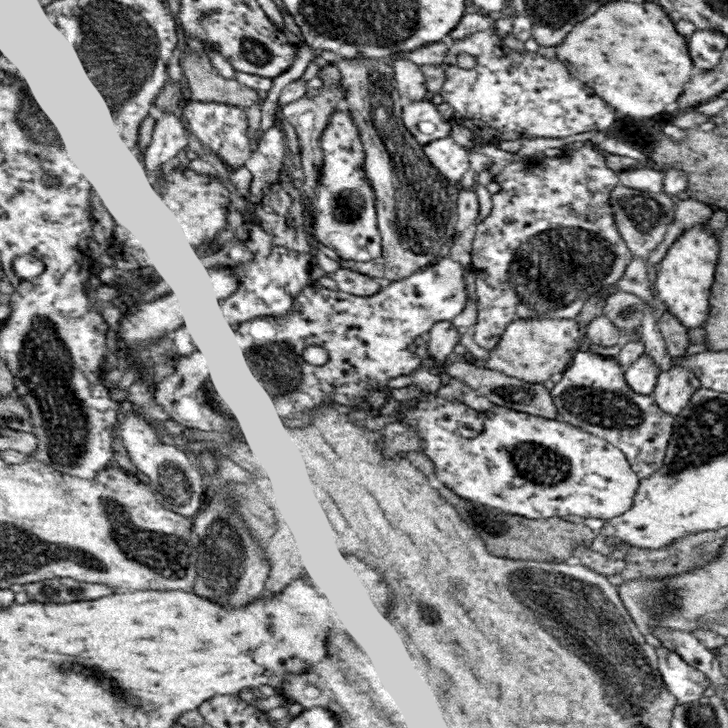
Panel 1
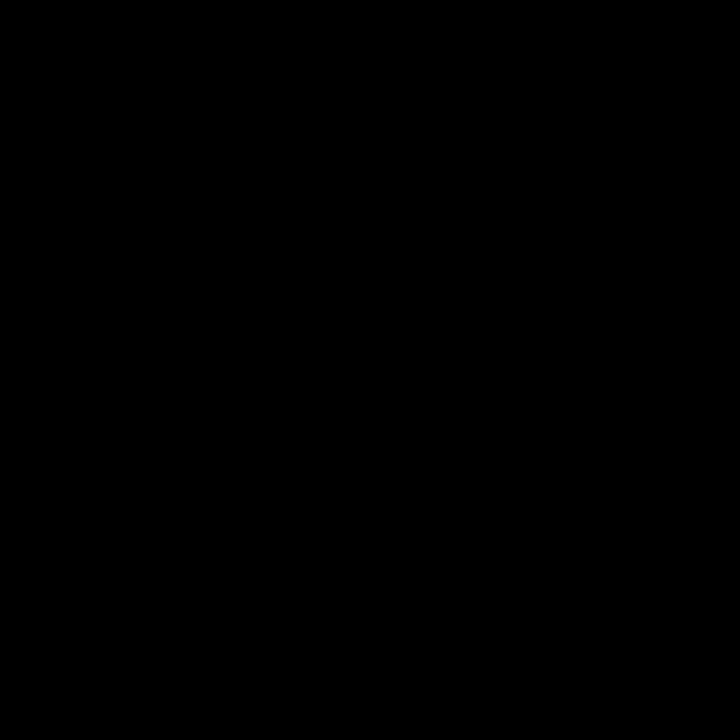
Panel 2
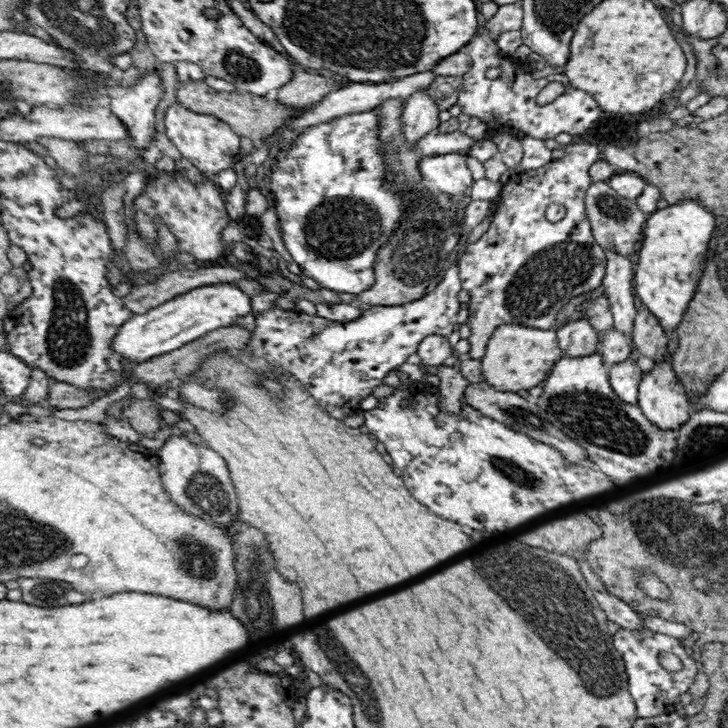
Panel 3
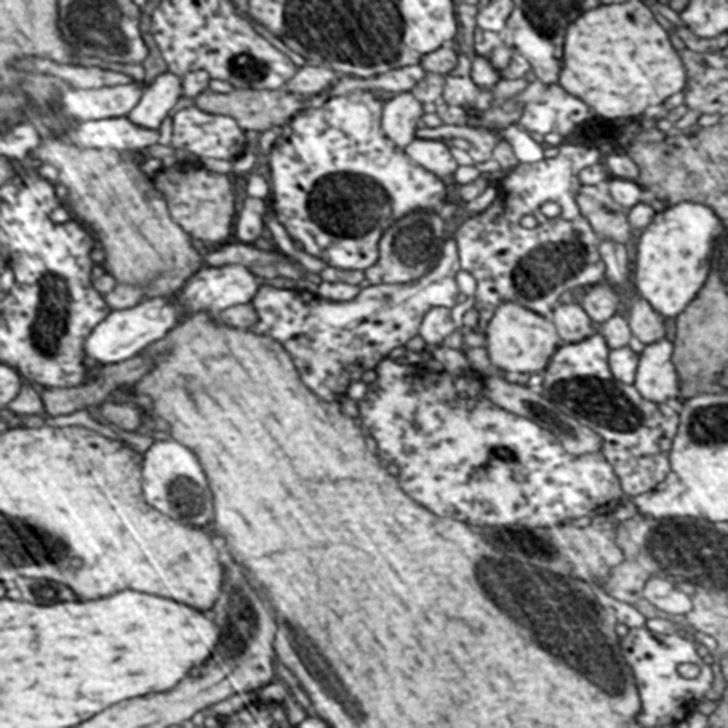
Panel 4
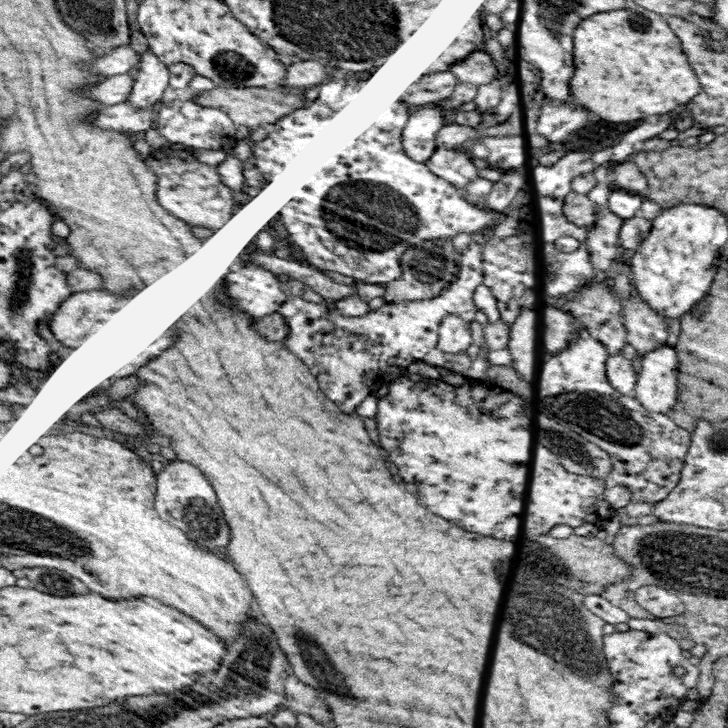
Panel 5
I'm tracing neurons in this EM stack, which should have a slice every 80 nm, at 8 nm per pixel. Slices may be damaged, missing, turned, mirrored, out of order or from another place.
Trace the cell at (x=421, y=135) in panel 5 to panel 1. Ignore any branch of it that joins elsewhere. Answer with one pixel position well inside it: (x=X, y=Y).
(x=410, y=82)

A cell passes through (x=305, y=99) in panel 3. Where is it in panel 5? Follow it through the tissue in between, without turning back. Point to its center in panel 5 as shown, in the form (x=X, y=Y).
(x=303, y=74)

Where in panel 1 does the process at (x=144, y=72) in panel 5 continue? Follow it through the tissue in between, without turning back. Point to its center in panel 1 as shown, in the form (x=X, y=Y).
(x=168, y=137)

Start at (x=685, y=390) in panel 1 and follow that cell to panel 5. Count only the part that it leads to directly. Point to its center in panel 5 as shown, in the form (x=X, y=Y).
(x=656, y=390)

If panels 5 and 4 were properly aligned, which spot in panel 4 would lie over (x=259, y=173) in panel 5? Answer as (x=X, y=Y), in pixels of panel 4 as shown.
(x=264, y=177)

